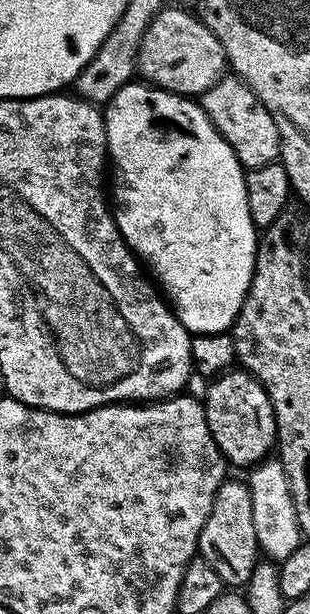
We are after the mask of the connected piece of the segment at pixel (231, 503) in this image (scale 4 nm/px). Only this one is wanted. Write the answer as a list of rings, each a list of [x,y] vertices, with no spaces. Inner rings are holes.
[[[227,480],[216,492],[212,500],[212,512],[208,512],[208,520],[198,537],[197,553],[204,560],[208,560],[208,564],[212,564],[223,587],[245,587],[260,560],[256,524],[252,524],[252,496],[245,481]]]

